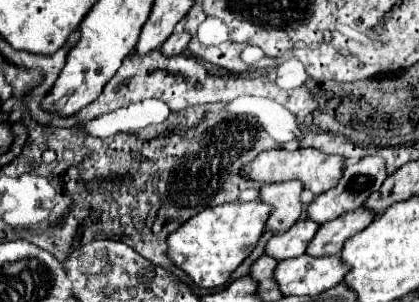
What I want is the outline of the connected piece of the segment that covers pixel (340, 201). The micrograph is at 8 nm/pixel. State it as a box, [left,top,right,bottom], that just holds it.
[307,156,387,224]

